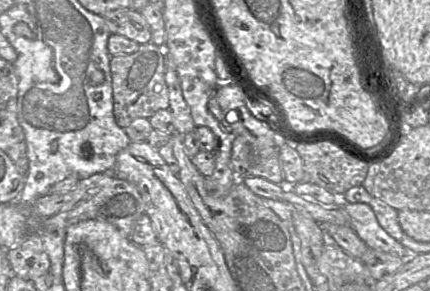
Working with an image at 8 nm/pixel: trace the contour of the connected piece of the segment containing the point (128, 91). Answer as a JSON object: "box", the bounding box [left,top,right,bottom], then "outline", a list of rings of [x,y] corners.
{"box":[111,43,169,129],"outline":[[[147,43],[140,45],[135,53],[111,57],[113,113],[119,127],[124,129],[137,118],[149,119],[157,111],[169,108],[169,93],[165,82],[167,54],[166,43],[161,46]]]}

